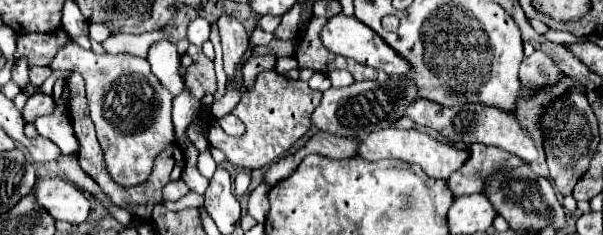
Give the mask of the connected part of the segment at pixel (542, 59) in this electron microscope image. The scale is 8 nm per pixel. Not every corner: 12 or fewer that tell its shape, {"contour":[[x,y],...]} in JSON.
{"contour":[[544,52],[522,60],[522,100],[536,88],[560,82],[560,70]]}

